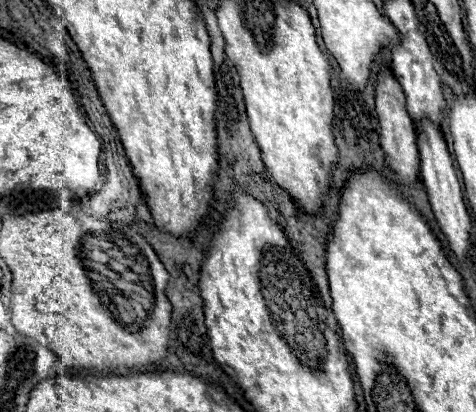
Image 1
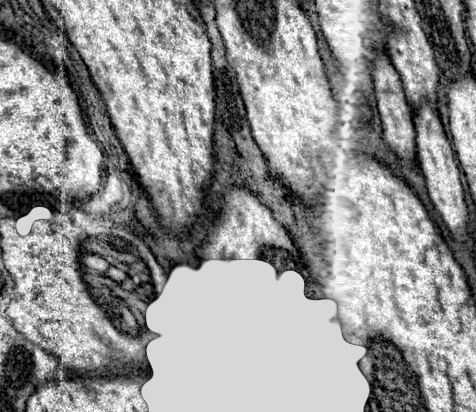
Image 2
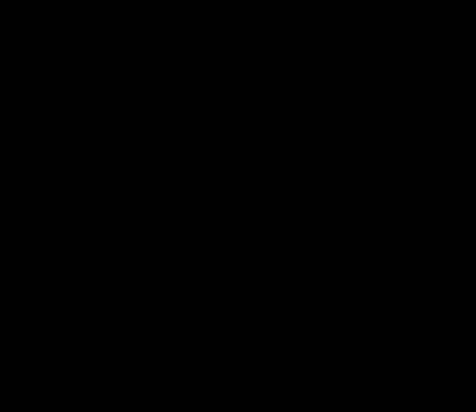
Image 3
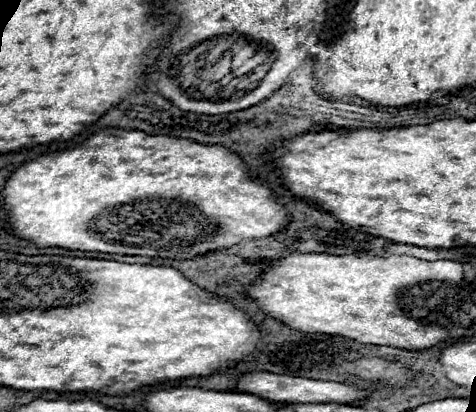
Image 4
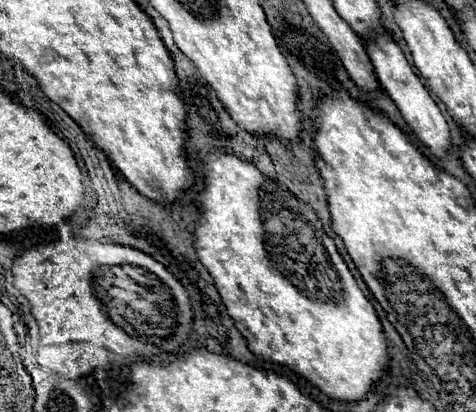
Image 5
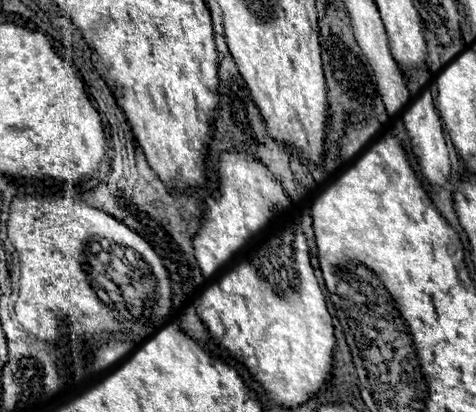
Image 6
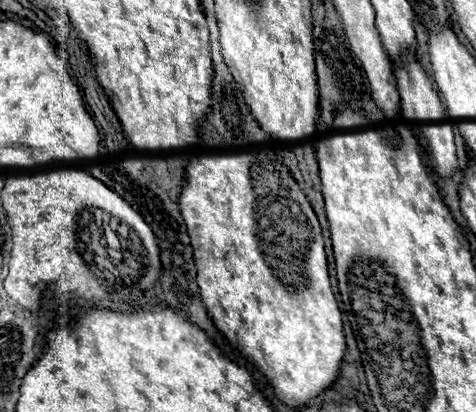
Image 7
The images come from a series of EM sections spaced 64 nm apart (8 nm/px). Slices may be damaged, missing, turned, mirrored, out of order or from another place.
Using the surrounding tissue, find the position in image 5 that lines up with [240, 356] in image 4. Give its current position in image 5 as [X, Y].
[356, 113]

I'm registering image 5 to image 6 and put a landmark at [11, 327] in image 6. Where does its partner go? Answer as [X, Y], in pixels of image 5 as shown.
[34, 369]

